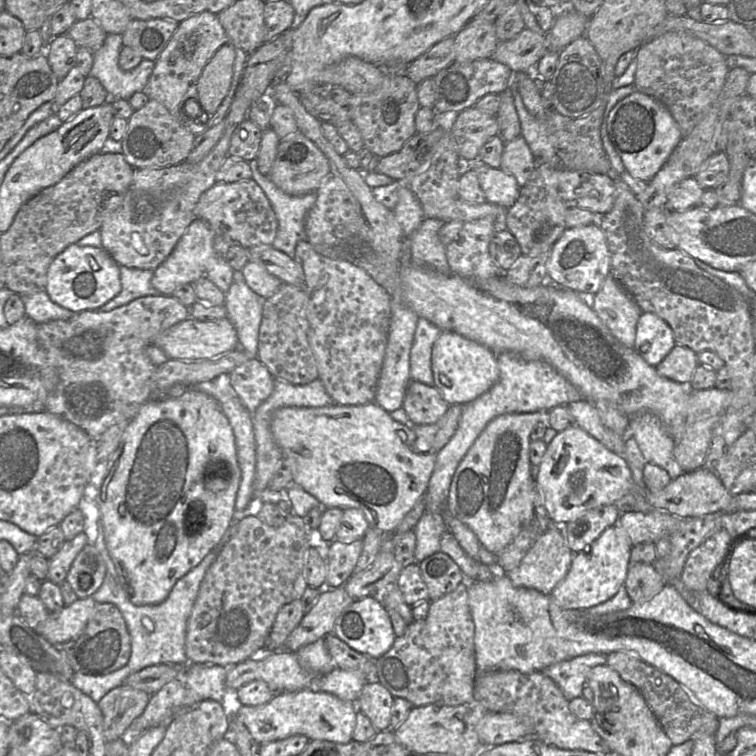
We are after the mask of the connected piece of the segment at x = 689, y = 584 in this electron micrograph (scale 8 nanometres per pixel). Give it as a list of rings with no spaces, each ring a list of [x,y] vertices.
[[[721,529],[692,550],[680,577],[682,583],[693,592],[707,592],[709,578],[725,561],[735,538],[725,529]]]

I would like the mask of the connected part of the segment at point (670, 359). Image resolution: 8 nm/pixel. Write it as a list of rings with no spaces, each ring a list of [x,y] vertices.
[[[676,345],[656,366],[656,371],[662,377],[674,382],[690,384],[698,365],[696,352],[690,348]]]

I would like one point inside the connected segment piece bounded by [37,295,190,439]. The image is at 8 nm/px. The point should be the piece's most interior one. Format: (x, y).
(105, 375)

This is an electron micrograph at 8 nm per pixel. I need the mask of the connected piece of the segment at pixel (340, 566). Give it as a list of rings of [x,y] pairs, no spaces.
[[[334,539],[333,541],[329,542],[326,556],[327,576],[324,582],[325,586],[318,587],[317,589],[321,589],[321,591],[324,591],[326,589],[333,589],[336,587],[343,586],[354,573],[355,566],[357,564],[361,551],[362,540],[339,541]]]

